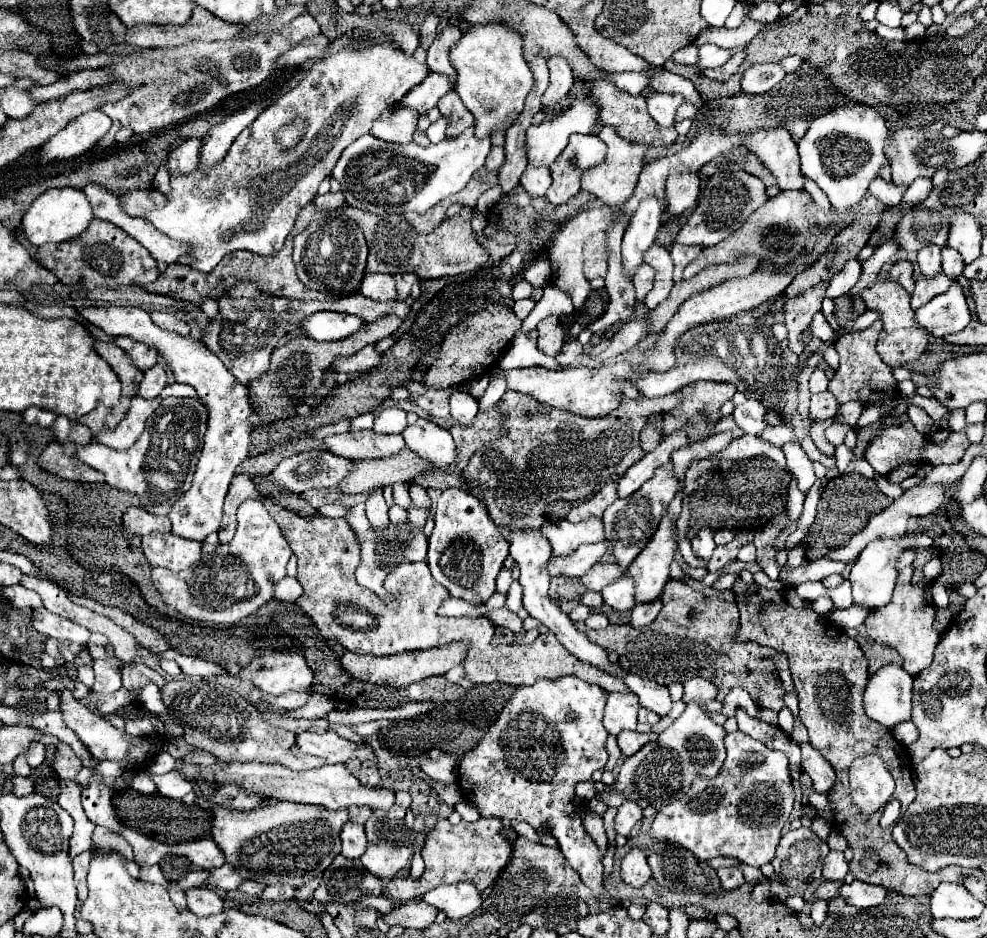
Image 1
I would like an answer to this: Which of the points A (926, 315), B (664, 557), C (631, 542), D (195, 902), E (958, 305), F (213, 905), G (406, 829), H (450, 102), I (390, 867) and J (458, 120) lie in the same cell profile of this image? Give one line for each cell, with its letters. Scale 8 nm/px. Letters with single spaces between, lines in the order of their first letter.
A E
B
C
D F
G I
H J

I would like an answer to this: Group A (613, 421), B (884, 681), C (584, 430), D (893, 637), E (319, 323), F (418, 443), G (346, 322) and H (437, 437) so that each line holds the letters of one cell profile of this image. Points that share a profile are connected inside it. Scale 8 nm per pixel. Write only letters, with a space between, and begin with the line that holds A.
A C
B
D
E G
F H

